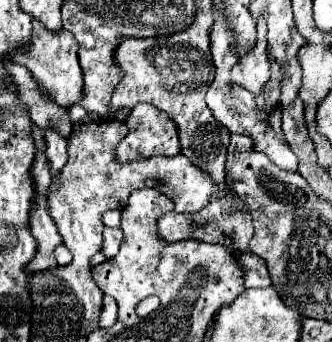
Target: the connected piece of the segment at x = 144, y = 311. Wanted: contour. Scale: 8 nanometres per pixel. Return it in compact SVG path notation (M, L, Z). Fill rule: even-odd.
M148 296L148 298L144 298L144 300L136 306L136 314L138 314L140 318L146 318L146 316L152 314L154 310L158 310L158 306L160 306L160 300L158 300L156 296Z

